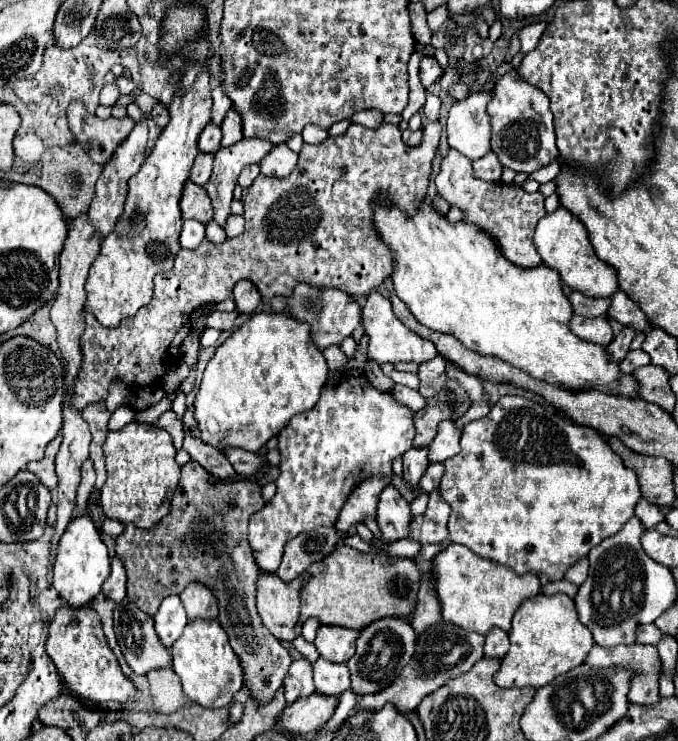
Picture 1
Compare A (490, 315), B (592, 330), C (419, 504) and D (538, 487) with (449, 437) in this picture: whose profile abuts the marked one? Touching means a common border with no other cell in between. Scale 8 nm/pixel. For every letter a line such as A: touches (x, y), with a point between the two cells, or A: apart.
A: apart
B: apart
C: apart
D: touches (459, 447)

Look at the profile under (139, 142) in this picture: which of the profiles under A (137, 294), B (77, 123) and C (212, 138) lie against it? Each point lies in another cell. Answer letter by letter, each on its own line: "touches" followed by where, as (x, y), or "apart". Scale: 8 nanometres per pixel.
A: touches (126, 197)
B: touches (121, 144)
C: apart

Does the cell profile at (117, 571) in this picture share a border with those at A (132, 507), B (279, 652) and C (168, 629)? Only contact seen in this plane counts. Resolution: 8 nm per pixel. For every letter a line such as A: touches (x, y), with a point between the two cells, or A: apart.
A: apart
B: touches (125, 574)
C: apart

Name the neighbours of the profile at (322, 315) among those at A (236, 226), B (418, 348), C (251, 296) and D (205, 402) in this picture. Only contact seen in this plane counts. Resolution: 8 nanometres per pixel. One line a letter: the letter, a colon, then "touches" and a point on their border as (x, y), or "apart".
A: apart
B: touches (361, 317)
C: apart
D: touches (310, 330)

